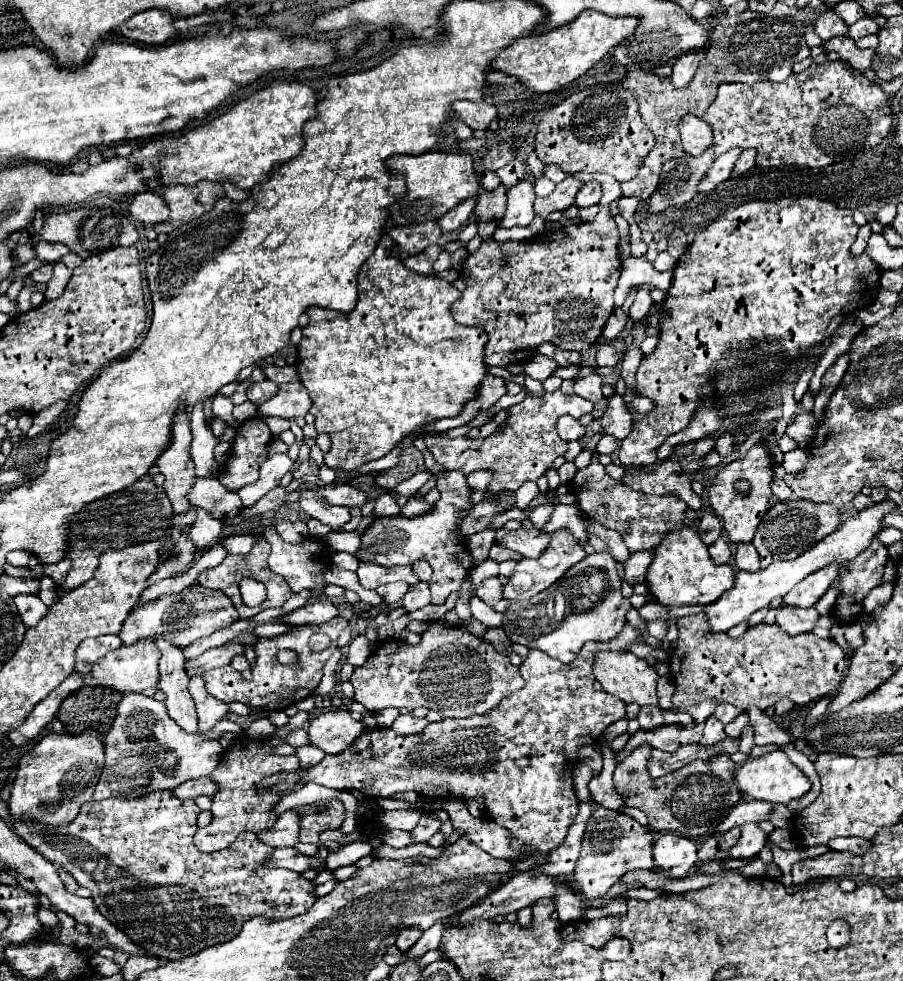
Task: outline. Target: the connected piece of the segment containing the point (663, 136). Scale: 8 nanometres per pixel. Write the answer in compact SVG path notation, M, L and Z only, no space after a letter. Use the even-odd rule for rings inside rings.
M776 3L776 7L766 15L766 13L756 13L756 11L744 11L734 17L720 17L714 21L710 29L710 43L706 57L702 59L694 79L684 87L684 89L674 89L670 79L662 81L658 75L648 73L648 71L635 70L630 73L622 85L630 91L634 91L638 105L640 105L640 115L646 127L654 133L656 137L656 147L650 151L650 155L644 159L638 175L622 183L622 195L624 197L636 197L638 201L646 201L658 185L658 175L662 165L668 159L674 159L684 153L682 141L678 137L678 119L686 113L694 115L704 115L708 105L714 101L716 89L724 81L740 81L740 83L756 83L756 81L782 81L792 73L792 65L806 59L810 55L810 47L804 41L804 29L802 23L814 21L814 15L818 11L830 9L828 3L822 3L818 9L790 9L784 3Z

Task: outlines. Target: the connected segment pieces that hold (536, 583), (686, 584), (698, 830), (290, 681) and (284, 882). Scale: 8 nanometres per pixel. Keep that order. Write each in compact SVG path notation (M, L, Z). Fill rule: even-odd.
M560 529L554 533L552 543L548 545L548 549L534 561L520 561L516 563L516 571L512 577L508 577L508 583L504 585L504 597L508 601L522 601L522 599L530 599L534 595L538 595L540 591L548 589L556 579L560 579L572 565L576 565L578 561L582 561L586 557L584 549L580 547L578 539L572 537L570 531Z
M682 527L656 547L656 559L646 573L646 583L660 605L706 605L714 603L734 585L734 571L730 565L714 565L708 555L708 547L700 541L698 533L690 527Z
M640 745L624 761L620 761L614 771L614 785L624 805L646 813L648 827L652 831L672 831L690 839L708 837L714 833L714 827L728 815L730 807L742 799L738 787L734 787L736 765L728 755L690 763L670 775L652 779L646 767L650 753L650 745Z
M338 617L338 619L332 619L330 623L322 623L322 625L302 625L302 627L294 627L292 631L280 635L280 637L270 637L270 639L258 639L258 643L254 645L254 651L256 651L256 663L250 665L252 669L252 681L244 681L240 677L238 671L232 671L232 667L220 667L220 669L214 669L214 671L208 671L204 673L204 679L206 679L206 691L210 695L214 695L216 699L220 701L226 701L226 703L232 703L232 701L240 701L240 703L246 703L250 707L254 707L256 711L258 709L264 709L264 711L274 711L274 709L284 709L292 703L298 703L306 697L312 695L314 687L320 683L320 677L322 677L322 667L324 663L328 661L328 657L334 653L336 649L336 641L338 641L338 635L340 631L348 627L348 621ZM316 631L322 631L326 633L332 643L326 651L322 653L312 653L308 649L308 637ZM278 649L294 649L300 657L300 663L298 665L292 665L292 667L284 667L276 661L276 653Z
M158 791L154 795L146 795L146 797L138 797L138 799L106 799L106 801L88 801L80 807L80 813L78 817L68 823L66 827L38 827L36 823L10 823L14 827L14 831L32 847L36 849L42 857L46 857L50 863L58 863L62 869L66 869L66 873L74 875L76 883L82 885L82 887L88 887L92 891L92 899L96 903L96 907L102 911L102 915L108 915L108 919L120 929L124 931L134 943L138 943L140 947L146 947L146 951L150 951L154 957L164 957L164 959L182 959L182 957L188 957L188 955L194 955L210 945L218 945L218 943L226 943L230 939L234 939L242 925L252 919L252 917L264 917L268 921L282 921L282 919L288 919L288 917L296 917L304 911L308 911L314 901L316 901L316 885L308 879L304 879L300 873L296 871L290 871L290 869L274 869L274 867L268 867L266 865L266 857L272 855L274 847L262 843L254 833L242 833L238 835L238 839L224 851L218 851L218 853L212 853L212 855L204 855L200 853L194 843L192 843L192 837L196 833L196 815L200 813L200 809L196 807L194 801L180 801L180 799L174 799L170 795L170 791Z

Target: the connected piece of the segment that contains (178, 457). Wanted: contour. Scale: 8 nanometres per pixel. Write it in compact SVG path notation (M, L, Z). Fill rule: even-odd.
M180 413L172 425L172 443L168 449L156 459L158 471L164 473L164 491L172 503L174 513L186 513L192 509L188 501L188 491L196 481L194 463L190 457L190 419L188 415Z

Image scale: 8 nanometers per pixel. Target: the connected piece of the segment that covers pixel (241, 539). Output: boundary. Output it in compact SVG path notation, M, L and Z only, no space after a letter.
M230 535L220 541L228 553L246 553L254 545L254 535Z

